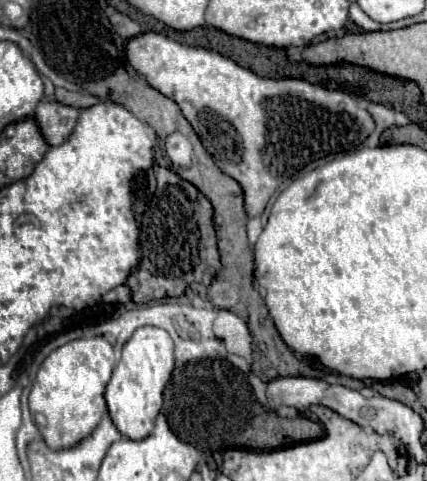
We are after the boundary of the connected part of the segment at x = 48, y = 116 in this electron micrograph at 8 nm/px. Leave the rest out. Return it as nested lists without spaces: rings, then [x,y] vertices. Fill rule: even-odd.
[[[41,101],[35,111],[37,127],[43,133],[43,139],[47,145],[61,145],[67,135],[71,135],[75,123],[77,123],[79,111],[67,105],[61,105],[57,101]]]

